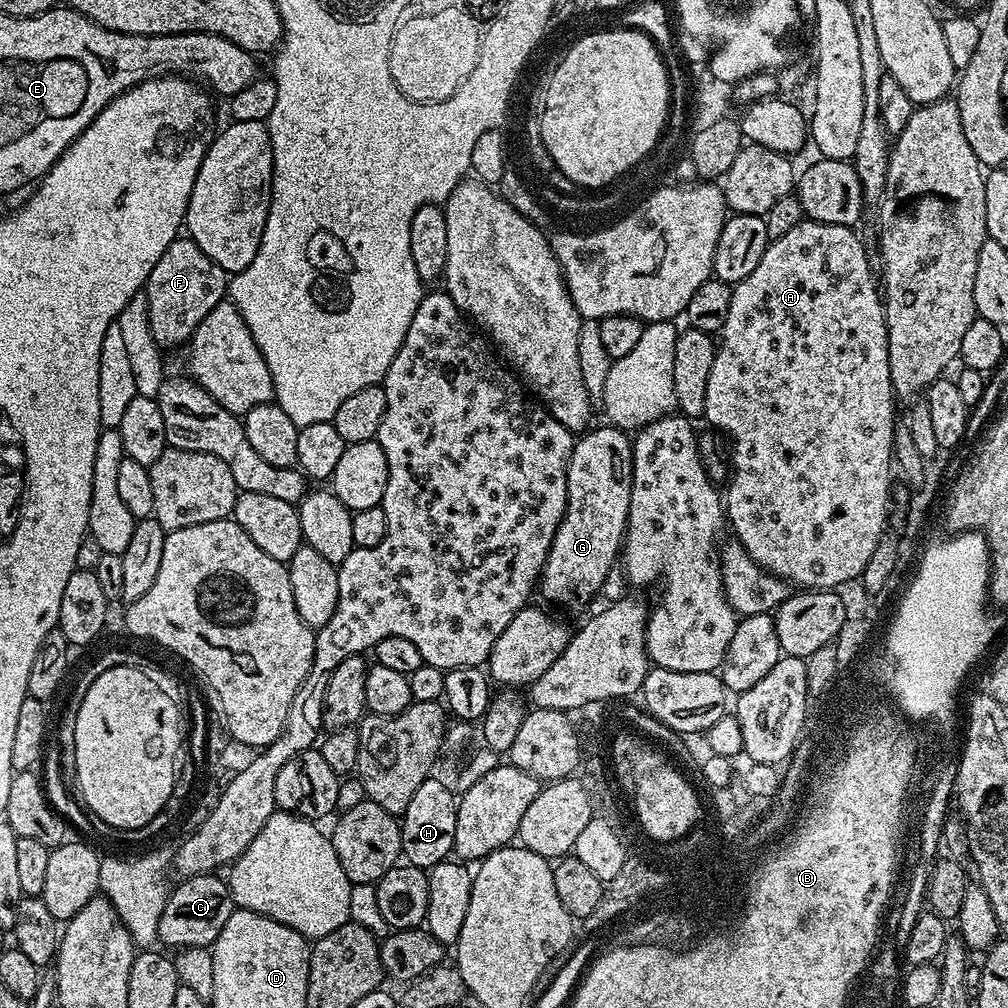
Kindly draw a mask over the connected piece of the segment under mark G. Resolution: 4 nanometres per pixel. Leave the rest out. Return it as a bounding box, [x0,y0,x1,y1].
[538,427,632,604]

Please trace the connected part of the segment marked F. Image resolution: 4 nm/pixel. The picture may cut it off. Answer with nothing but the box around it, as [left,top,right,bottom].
[146,238,230,350]

